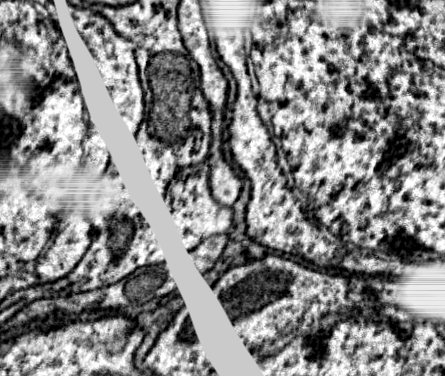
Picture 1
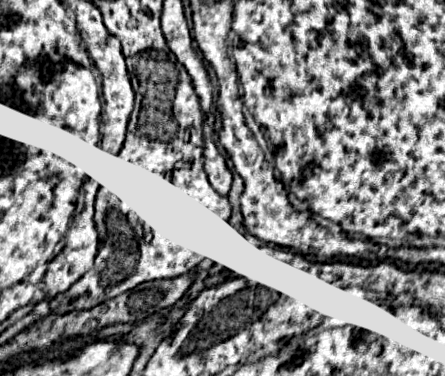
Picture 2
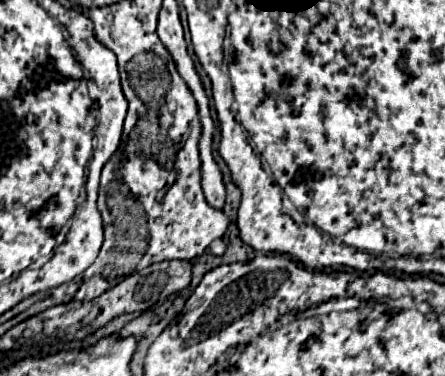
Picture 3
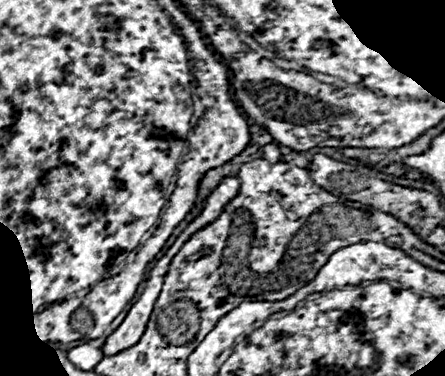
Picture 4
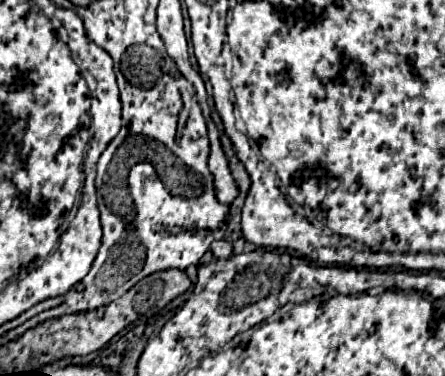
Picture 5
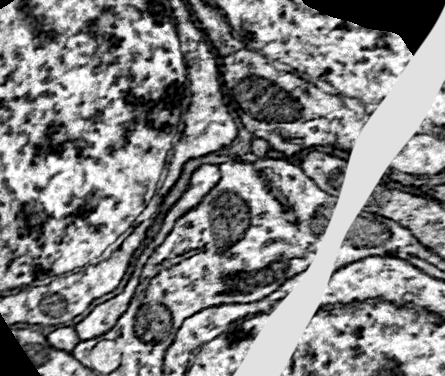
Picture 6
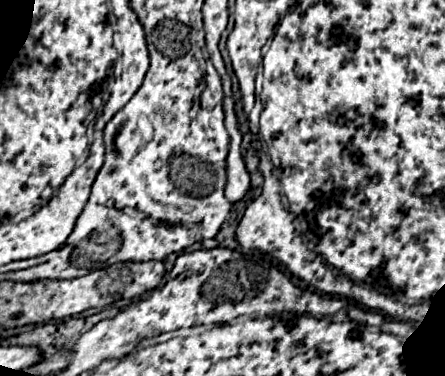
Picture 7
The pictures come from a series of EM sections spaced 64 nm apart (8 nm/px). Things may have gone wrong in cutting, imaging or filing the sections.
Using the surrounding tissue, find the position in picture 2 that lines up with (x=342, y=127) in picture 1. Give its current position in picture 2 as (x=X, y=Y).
(x=326, y=125)

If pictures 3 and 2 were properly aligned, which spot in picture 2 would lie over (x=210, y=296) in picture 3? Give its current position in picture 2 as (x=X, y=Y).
(x=203, y=311)

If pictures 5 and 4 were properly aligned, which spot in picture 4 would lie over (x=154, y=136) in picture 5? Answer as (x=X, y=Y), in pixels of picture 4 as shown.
(x=225, y=274)

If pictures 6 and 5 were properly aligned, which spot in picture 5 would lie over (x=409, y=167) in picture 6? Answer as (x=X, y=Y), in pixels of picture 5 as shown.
(x=151, y=346)

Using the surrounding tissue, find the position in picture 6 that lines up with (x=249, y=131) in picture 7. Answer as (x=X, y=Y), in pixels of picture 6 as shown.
(x=156, y=209)

